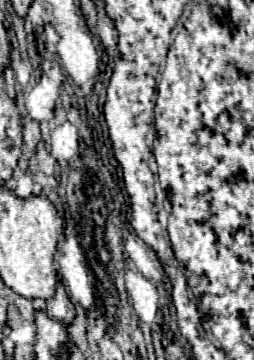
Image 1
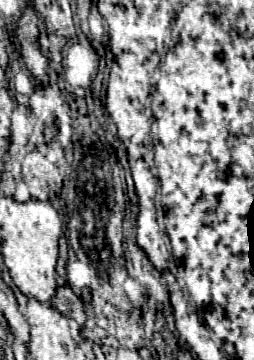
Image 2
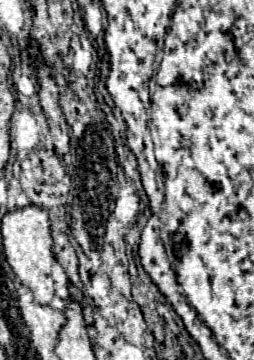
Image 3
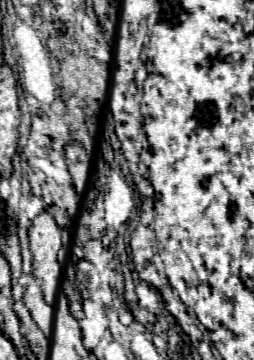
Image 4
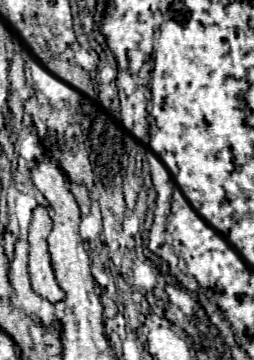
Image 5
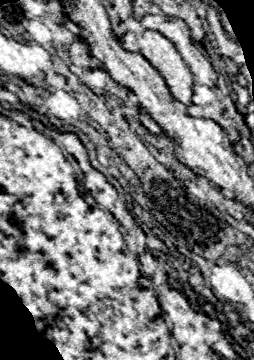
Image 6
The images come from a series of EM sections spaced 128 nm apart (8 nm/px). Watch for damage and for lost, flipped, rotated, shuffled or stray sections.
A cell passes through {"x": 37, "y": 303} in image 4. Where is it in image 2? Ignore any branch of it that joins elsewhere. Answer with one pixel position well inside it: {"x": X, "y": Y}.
{"x": 53, "y": 348}

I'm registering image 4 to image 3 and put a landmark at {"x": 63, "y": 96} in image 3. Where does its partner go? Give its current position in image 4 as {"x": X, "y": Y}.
{"x": 74, "y": 97}

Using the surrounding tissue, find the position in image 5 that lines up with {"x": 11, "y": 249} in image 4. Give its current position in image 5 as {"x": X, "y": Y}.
{"x": 3, "y": 240}

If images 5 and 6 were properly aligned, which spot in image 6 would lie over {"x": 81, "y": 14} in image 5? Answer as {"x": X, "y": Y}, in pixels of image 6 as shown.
{"x": 248, "y": 311}

